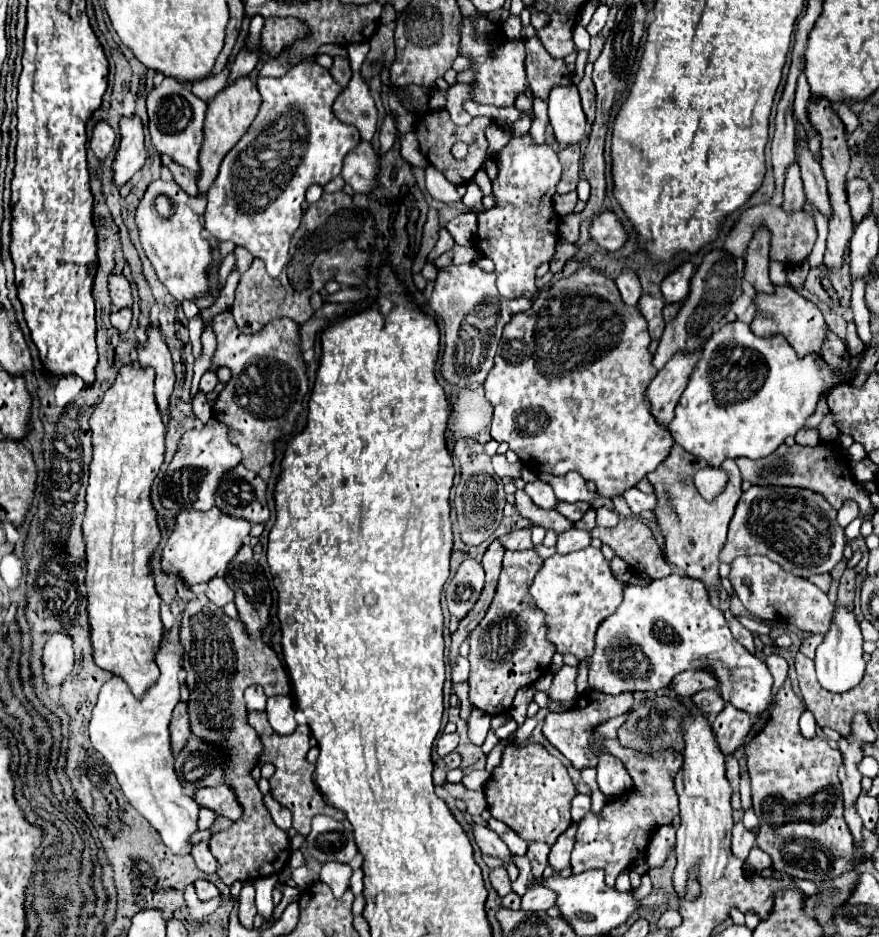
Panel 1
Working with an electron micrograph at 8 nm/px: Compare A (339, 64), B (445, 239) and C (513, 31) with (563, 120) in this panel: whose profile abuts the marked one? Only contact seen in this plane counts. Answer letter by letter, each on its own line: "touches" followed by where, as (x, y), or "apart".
A: apart
B: apart
C: apart

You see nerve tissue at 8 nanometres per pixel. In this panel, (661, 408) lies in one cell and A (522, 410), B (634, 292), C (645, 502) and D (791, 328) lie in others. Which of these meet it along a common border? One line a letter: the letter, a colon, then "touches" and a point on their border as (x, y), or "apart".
A: touches (648, 404)
B: apart
C: apart
D: apart

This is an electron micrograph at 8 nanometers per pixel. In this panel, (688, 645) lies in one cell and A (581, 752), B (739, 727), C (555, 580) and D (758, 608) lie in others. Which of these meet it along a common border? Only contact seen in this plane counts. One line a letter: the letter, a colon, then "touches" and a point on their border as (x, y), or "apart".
A: touches (610, 694)
B: touches (739, 709)
C: touches (603, 620)
D: apart

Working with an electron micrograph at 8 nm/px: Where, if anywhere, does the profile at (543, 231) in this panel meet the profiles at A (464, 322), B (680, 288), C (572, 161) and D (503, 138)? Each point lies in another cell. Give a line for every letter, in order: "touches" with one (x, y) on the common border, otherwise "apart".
A: touches (507, 297)
B: apart
C: touches (561, 171)
D: touches (502, 148)

